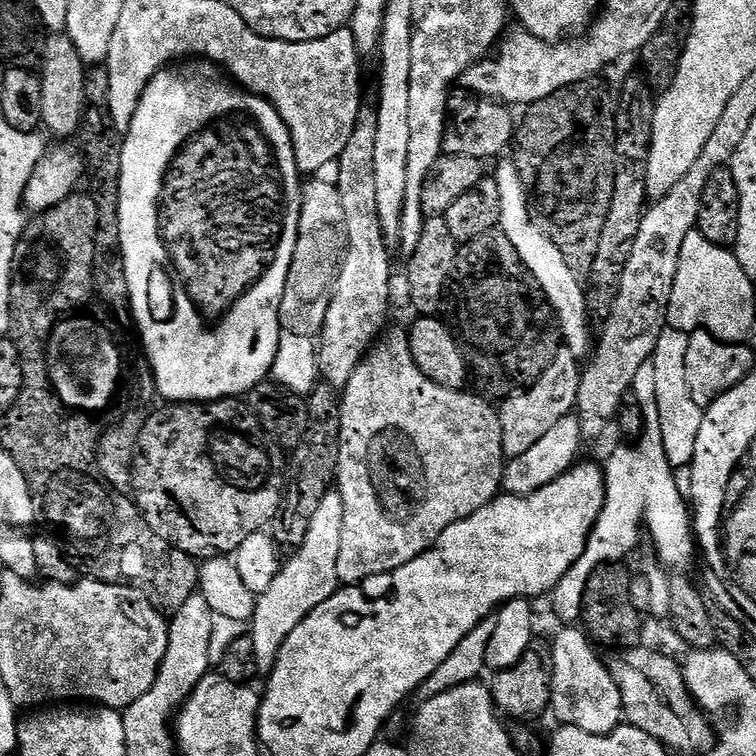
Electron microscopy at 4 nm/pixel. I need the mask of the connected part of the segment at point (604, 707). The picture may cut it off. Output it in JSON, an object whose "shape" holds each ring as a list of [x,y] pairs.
{"shape":[[[564,626],[557,634],[556,641],[551,641],[552,649],[552,702],[550,705],[551,715],[560,719],[561,725],[578,730],[586,730],[586,734],[610,734],[619,728],[624,720],[624,703],[620,697],[618,686],[614,678],[608,673],[608,665],[595,652],[593,641],[579,627]]]}

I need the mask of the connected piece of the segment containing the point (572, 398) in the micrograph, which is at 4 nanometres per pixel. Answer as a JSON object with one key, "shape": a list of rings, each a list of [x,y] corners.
{"shape":[[[561,350],[556,353],[554,362],[546,366],[546,370],[533,384],[513,392],[501,403],[504,405],[499,405],[505,457],[526,454],[526,450],[530,450],[530,446],[534,446],[538,438],[546,435],[563,416],[569,415],[575,409],[581,371],[582,364],[578,357],[572,352]]]}

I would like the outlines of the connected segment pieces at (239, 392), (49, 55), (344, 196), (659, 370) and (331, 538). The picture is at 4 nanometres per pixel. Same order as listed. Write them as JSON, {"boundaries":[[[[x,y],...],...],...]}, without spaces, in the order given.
{"boundaries":[[[[169,66],[160,69],[153,80],[146,86],[142,98],[138,102],[138,110],[130,122],[122,143],[122,174],[120,175],[120,255],[124,257],[124,272],[128,283],[128,303],[130,316],[140,327],[140,336],[144,339],[146,359],[151,367],[154,377],[155,391],[165,396],[168,402],[207,402],[210,400],[223,400],[225,398],[240,398],[252,391],[258,384],[263,384],[269,379],[274,358],[278,354],[278,342],[282,335],[280,327],[280,299],[282,290],[286,290],[286,274],[290,274],[290,262],[294,258],[294,246],[298,242],[298,218],[302,210],[302,179],[300,180],[301,165],[296,162],[296,151],[292,145],[292,135],[282,122],[278,110],[261,96],[254,96],[247,90],[241,90],[219,67],[204,66],[208,68],[180,68],[184,66]]],[[[52,34],[47,38],[49,40],[45,39],[42,44],[44,65],[38,68],[42,86],[42,124],[45,129],[48,127],[49,137],[50,135],[75,137],[86,116],[86,90],[84,89],[86,65],[67,34]]],[[[377,118],[372,119],[372,136],[368,140],[356,140],[356,133],[351,136],[342,154],[338,158],[339,181],[335,185],[345,213],[347,232],[347,251],[340,265],[339,276],[332,291],[332,302],[326,312],[326,320],[318,340],[317,356],[321,379],[336,390],[342,390],[353,376],[354,370],[367,355],[377,336],[385,329],[383,317],[390,304],[390,256],[386,248],[387,237],[378,218],[378,190],[375,189],[374,157]]],[[[665,327],[661,332],[656,348],[652,352],[650,363],[654,366],[654,383],[658,398],[658,418],[662,438],[658,441],[666,450],[666,458],[671,462],[673,469],[687,469],[694,458],[694,446],[698,442],[698,430],[702,430],[704,409],[694,402],[690,394],[690,386],[686,382],[686,346],[689,333],[679,332],[677,328]]],[[[328,491],[319,503],[314,518],[310,520],[305,541],[283,561],[280,573],[274,582],[270,582],[270,590],[259,593],[250,621],[250,635],[254,642],[256,666],[261,673],[271,672],[282,650],[282,642],[290,638],[290,630],[294,630],[294,626],[303,622],[341,587],[338,578],[338,546],[342,546],[343,513],[339,491]]]]}

